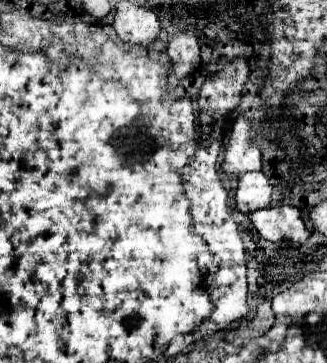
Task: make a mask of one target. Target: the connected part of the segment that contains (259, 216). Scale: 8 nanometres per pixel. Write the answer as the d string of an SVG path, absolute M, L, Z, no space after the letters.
M290 205L254 211L250 213L250 221L256 227L256 231L272 243L294 241L302 245L310 237L310 231L304 225L300 209L290 207Z

